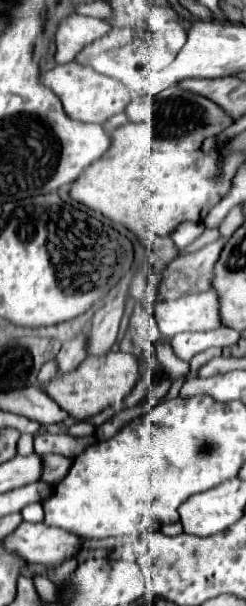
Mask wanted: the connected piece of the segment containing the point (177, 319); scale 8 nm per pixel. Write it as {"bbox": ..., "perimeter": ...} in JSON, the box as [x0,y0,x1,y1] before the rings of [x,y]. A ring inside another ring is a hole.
{"bbox":[154,291,220,337],"perimeter":[[[204,291],[198,295],[188,295],[188,297],[180,297],[174,301],[158,301],[154,307],[154,319],[158,325],[158,331],[162,337],[174,337],[178,333],[184,331],[210,331],[220,327],[220,319],[218,319],[218,297],[216,293]]]}

